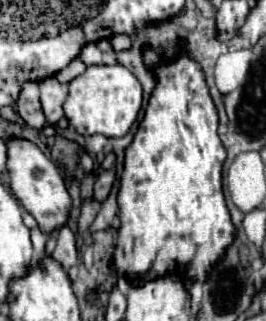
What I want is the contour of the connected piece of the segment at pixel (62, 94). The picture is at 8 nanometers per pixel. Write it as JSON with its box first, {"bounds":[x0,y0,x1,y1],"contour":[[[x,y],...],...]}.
{"bounds":[40,77,68,123],"contour":[[[54,77],[40,81],[40,103],[48,123],[58,123],[64,117],[64,101],[68,97],[68,87],[58,83]]]}

